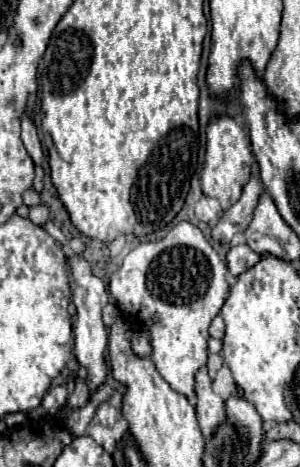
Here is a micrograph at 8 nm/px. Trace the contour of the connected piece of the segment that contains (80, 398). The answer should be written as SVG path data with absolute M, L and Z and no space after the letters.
M76 377L74 383L76 383L76 387L74 387L74 393L70 397L70 405L72 405L72 409L78 409L78 407L86 405L90 397L88 397L88 387L86 387L82 377Z

